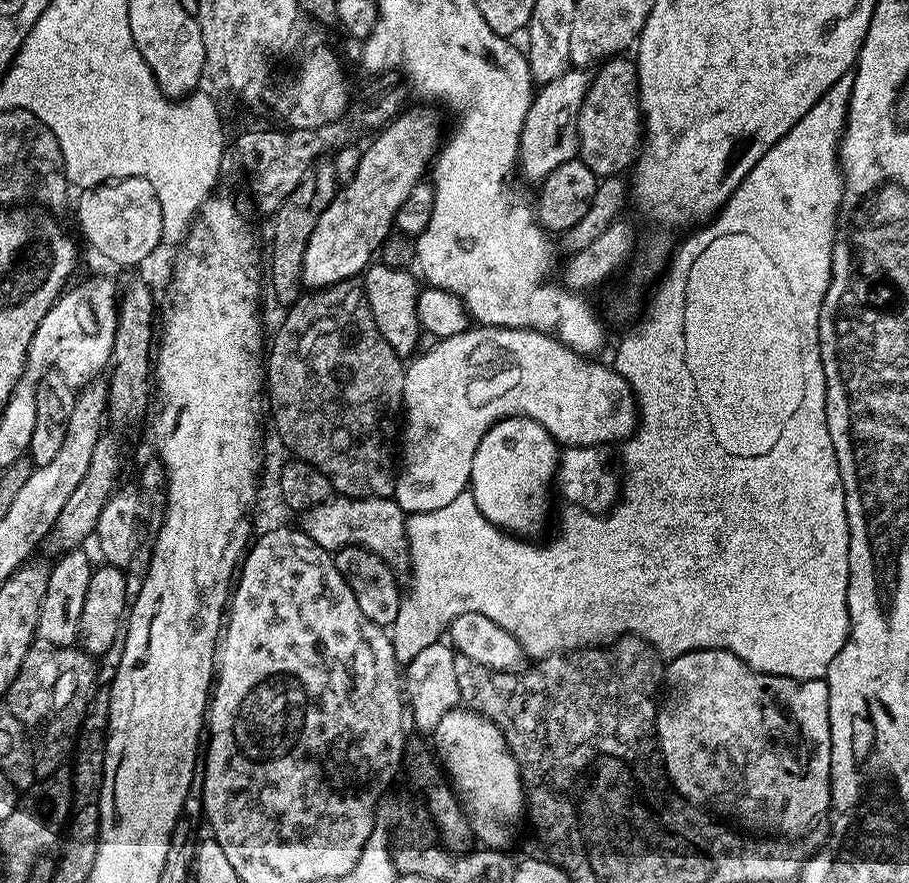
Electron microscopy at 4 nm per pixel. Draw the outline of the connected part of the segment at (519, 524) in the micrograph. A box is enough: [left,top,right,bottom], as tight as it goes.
[470,416,558,538]

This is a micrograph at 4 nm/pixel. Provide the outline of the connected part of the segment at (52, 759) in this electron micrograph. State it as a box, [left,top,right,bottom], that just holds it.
[6,646,98,777]

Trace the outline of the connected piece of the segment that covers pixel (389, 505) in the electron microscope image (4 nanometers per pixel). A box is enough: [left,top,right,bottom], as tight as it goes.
[299,498,409,573]

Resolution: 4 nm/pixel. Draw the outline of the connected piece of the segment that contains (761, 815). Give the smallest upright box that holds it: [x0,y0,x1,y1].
[656,648,832,837]

